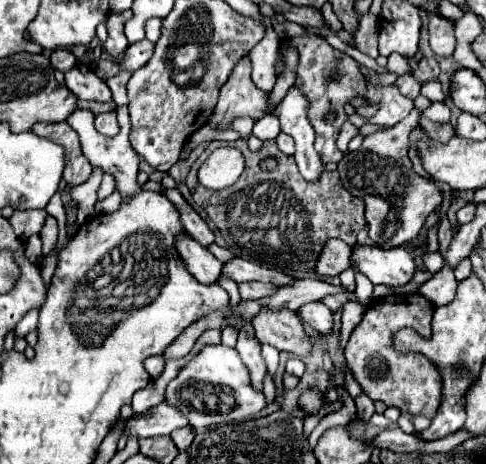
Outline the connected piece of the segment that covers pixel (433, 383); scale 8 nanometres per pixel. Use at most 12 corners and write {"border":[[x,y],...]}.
{"border":[[421,294],[373,300],[345,360],[371,400],[433,418],[441,372],[397,350],[401,328],[431,338]]}

